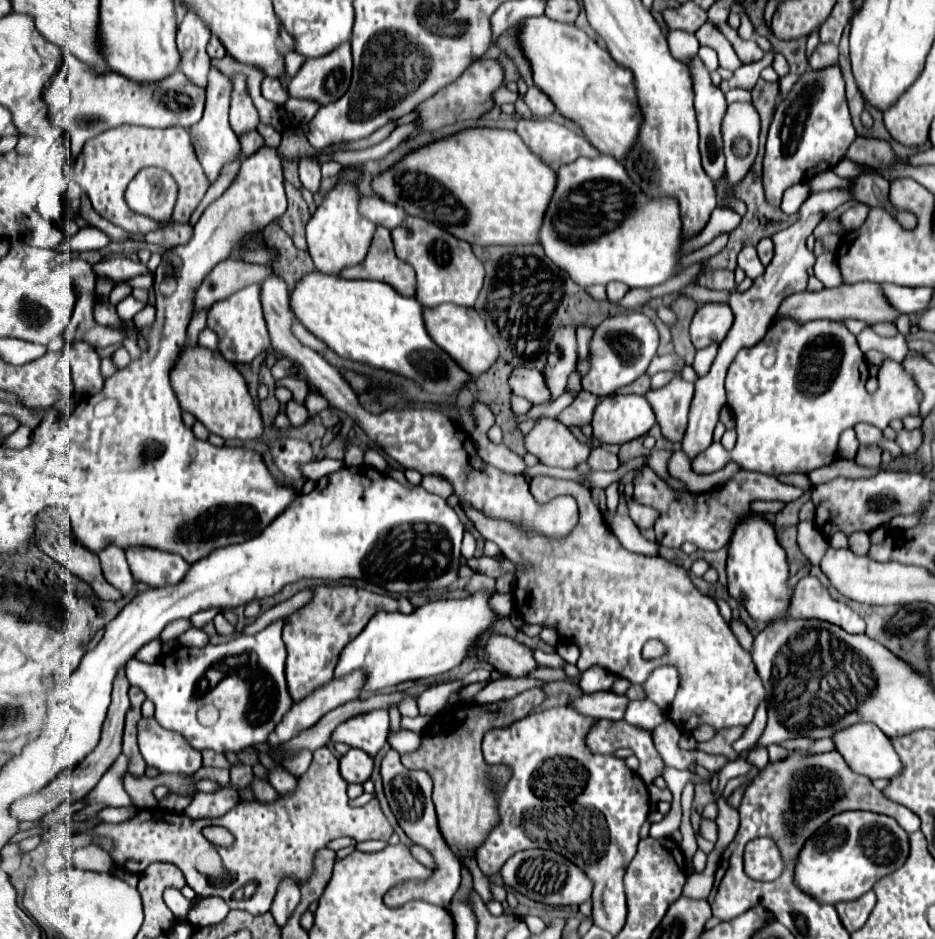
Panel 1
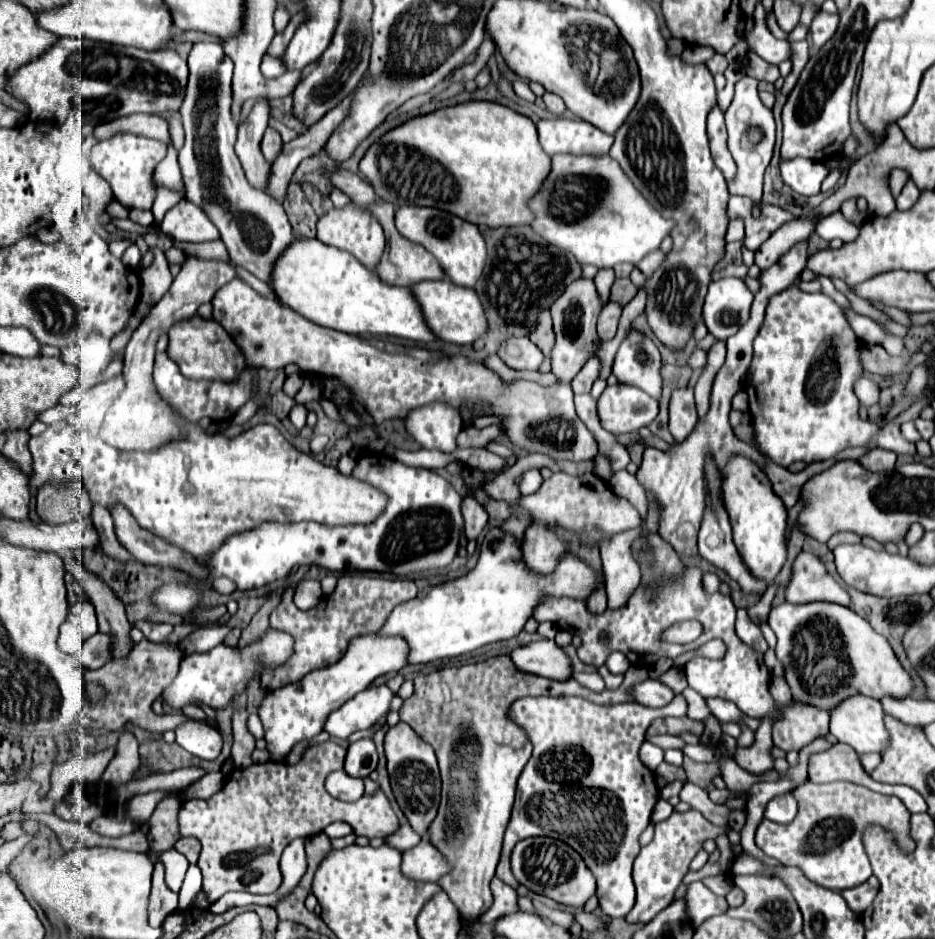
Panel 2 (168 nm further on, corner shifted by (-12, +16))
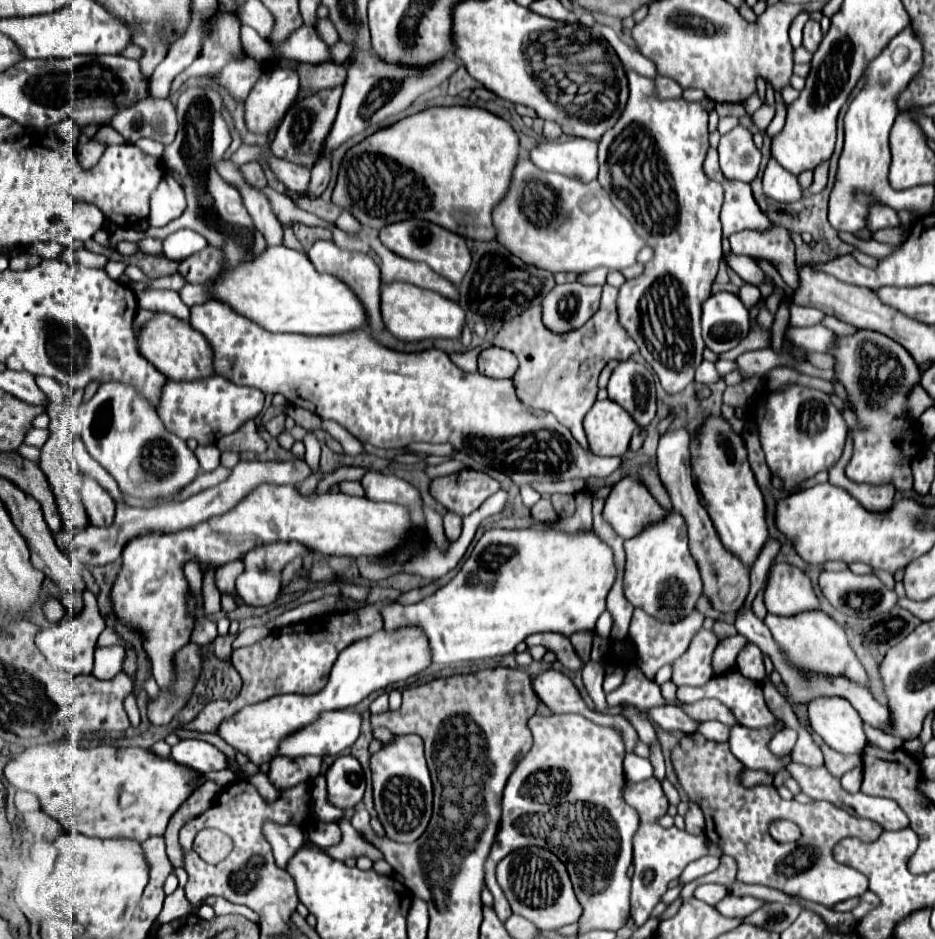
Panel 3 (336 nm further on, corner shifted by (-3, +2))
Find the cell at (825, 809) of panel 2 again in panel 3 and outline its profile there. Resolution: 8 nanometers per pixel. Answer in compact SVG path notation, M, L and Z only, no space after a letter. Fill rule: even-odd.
M687 734L681 738L673 748L673 766L681 786L689 794L689 800L703 808L705 836L719 844L723 854L737 860L737 880L747 884L765 884L811 902L821 902L827 908L847 898L861 896L867 890L867 878L855 868L839 864L833 858L833 846L847 836L857 836L867 842L875 840L883 832L881 824L857 818L831 802L787 802L777 794L775 786L743 788L737 780L743 764L731 754L729 744L705 740L701 734ZM709 818L713 818L711 824ZM779 818L795 822L801 830L801 838L789 844L775 842L767 828L769 822Z

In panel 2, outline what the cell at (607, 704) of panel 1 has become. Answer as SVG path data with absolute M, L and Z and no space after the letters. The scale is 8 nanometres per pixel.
M646 680L644 684L638 684L632 690L632 694L642 706L648 706L648 708L662 708L676 696L666 684L658 680Z

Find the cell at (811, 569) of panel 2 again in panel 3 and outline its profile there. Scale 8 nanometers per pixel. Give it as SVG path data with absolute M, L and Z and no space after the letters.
M777 562L769 572L765 606L767 612L777 616L795 616L807 610L821 608L809 576L797 566L783 562Z

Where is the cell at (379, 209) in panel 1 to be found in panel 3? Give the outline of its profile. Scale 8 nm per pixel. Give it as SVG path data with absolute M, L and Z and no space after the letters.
M271 158L271 170L277 174L277 178L293 192L297 194L307 194L309 182L311 182L311 172L305 166L281 160L281 158Z

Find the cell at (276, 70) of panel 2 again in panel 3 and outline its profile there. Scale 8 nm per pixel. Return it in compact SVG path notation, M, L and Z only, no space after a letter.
M223 12L213 20L211 36L203 42L203 50L199 58L179 74L172 82L168 98L177 92L182 82L190 78L201 78L201 76L217 76L225 64L229 62L243 62L247 56L243 52L241 40L239 40L239 24L231 14Z

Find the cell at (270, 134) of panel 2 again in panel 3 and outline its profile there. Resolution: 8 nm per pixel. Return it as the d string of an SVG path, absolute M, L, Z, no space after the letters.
M257 160L253 162L247 162L241 166L241 172L245 176L245 180L257 188L265 188L267 186L267 178L265 178L265 172L261 168L261 164Z

